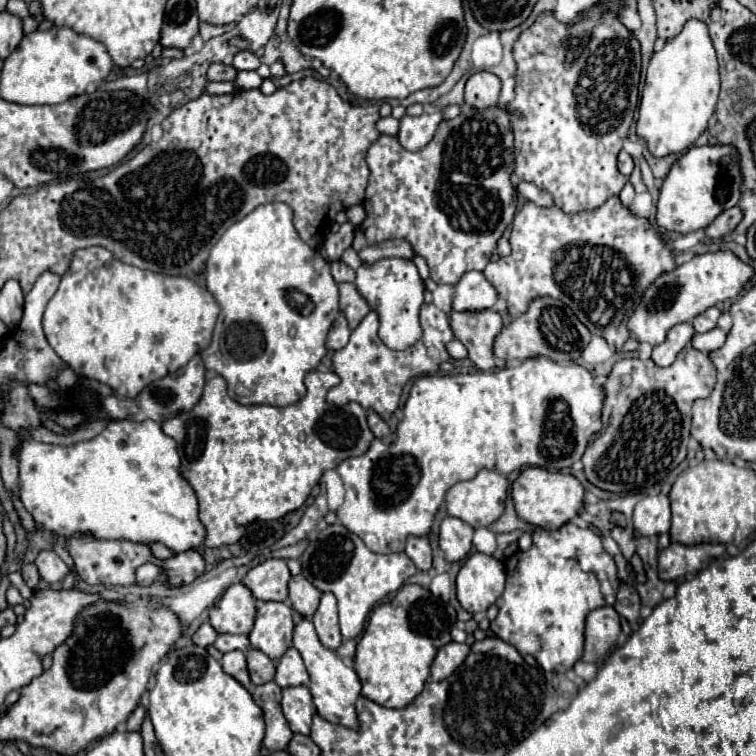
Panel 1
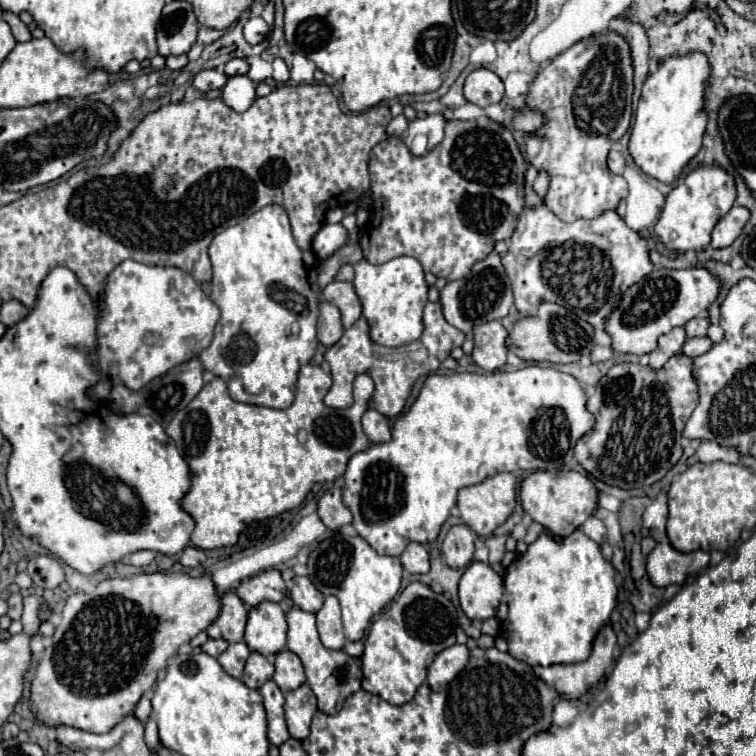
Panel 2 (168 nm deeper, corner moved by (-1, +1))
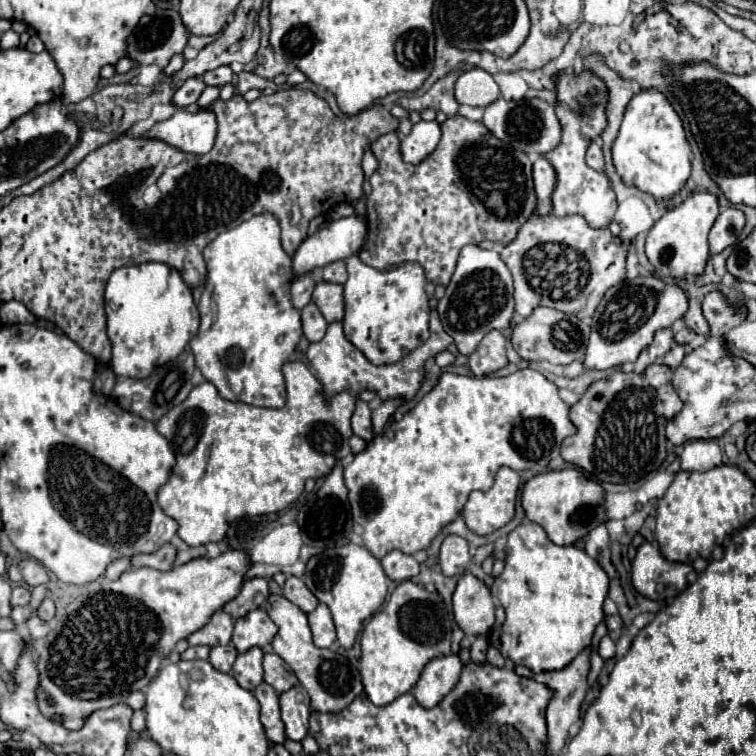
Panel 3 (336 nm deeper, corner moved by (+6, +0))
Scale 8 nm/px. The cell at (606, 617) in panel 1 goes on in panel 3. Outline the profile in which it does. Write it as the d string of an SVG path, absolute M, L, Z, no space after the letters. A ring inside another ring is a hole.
M587 647L583 653L579 653L565 669L559 671L543 671L543 673L533 673L527 667L515 667L515 673L519 673L521 677L531 677L543 685L547 685L553 691L553 697L547 705L547 731L549 731L549 745L553 747L555 753L561 753L561 749L567 743L567 735L569 735L569 727L579 719L579 709L587 691L587 677L589 677L589 669L591 669L591 653L593 649Z

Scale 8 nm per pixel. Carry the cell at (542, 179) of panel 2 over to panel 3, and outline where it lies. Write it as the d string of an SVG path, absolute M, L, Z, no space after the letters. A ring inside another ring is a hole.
M539 157L533 165L533 183L535 183L535 193L537 199L549 199L553 189L555 189L555 171L551 167L551 163L543 157Z

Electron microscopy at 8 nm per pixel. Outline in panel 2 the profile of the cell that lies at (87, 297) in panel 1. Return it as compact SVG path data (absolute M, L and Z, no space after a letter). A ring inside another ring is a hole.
M124 260L108 276L106 296L102 312L98 316L98 350L96 362L104 376L126 384L130 390L146 386L150 380L162 376L170 368L194 358L214 336L214 324L218 322L218 306L202 292L200 284L180 268L164 266L146 266L134 260ZM150 334L154 342L144 342L144 336ZM160 342L160 344L158 344Z

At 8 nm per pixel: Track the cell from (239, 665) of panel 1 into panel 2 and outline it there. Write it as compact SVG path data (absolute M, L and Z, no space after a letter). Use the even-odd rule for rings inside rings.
M238 642L238 644L230 644L220 656L218 656L218 662L220 666L234 678L240 678L242 672L244 672L244 666L246 666L246 660L248 660L248 646L246 642Z

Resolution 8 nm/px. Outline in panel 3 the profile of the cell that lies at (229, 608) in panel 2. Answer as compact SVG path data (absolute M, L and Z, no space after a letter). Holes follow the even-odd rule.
M223 609L215 611L211 621L195 631L187 641L189 645L209 645L209 647L215 647L215 645L229 645L231 643L231 635L233 635L233 617L229 613L223 613Z

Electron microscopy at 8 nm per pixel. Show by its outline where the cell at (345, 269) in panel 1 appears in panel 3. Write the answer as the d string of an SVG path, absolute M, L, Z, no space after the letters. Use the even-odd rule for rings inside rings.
M335 261L335 263L329 263L325 265L323 269L323 279L329 281L329 283L345 283L347 281L347 269L345 269L345 263L343 261Z

